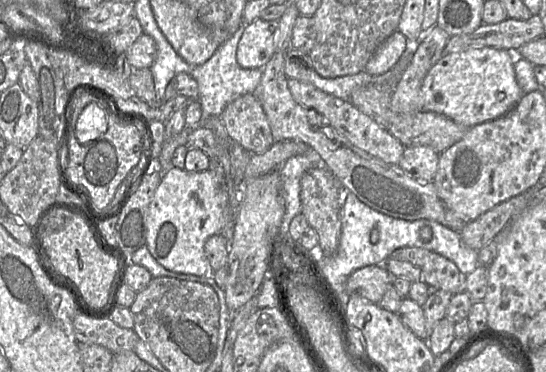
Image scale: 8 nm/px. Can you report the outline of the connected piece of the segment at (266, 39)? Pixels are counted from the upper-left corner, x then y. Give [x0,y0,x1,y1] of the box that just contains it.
[236,18,279,69]

